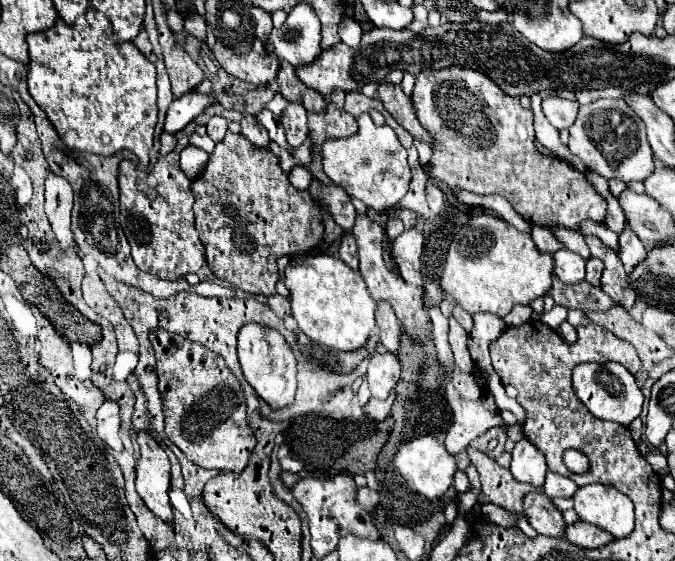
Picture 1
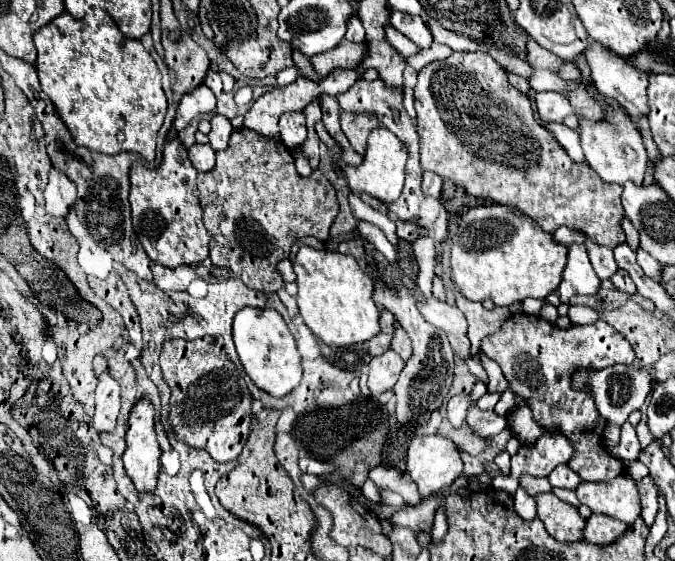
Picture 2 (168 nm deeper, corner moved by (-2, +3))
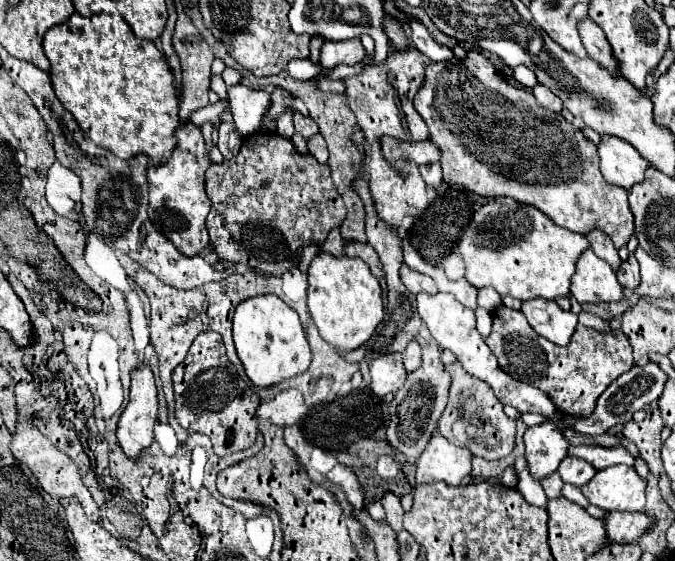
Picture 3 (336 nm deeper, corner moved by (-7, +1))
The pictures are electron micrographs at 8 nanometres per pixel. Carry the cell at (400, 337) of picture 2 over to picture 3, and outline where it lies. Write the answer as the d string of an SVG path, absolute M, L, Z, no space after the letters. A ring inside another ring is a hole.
M417 340L409 342L407 350L403 352L403 366L405 366L407 374L415 372L421 366L421 346L417 344Z

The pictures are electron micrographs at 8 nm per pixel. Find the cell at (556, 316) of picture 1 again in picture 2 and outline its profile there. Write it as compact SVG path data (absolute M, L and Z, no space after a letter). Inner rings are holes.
M572 244L568 248L568 262L558 286L560 302L569 304L574 294L596 294L600 290L600 278L594 274L594 268L588 260L584 244Z

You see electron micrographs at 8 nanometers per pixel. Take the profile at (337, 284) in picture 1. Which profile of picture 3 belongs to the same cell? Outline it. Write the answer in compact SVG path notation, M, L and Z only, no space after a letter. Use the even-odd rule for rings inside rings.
M319 252L309 266L307 306L321 338L337 350L345 352L355 350L367 342L385 316L381 286L371 274L369 266L361 258L337 258L327 252Z

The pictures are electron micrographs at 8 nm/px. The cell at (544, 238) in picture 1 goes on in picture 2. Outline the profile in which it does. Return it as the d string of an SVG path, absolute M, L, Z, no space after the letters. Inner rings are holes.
M560 226L560 228L556 228L556 230L552 232L552 236L554 236L554 240L556 240L556 242L560 242L560 244L566 244L566 246L570 246L570 244L576 244L576 242L586 242L586 236L578 234L576 230L570 230L570 228L566 228L566 226Z

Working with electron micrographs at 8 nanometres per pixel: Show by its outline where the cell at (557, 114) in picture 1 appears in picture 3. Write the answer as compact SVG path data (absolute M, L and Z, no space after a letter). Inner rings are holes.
M535 84L535 86L533 86L533 94L535 94L537 102L539 102L543 108L553 110L553 112L561 112L563 102L561 102L549 88L545 88L545 86L541 86L541 84Z

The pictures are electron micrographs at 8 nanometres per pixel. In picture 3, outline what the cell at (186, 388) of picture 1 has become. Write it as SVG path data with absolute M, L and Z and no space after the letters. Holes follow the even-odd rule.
M207 330L195 338L185 362L181 362L173 372L173 384L175 384L175 416L179 424L185 430L207 434L213 442L213 450L217 456L227 456L227 454L253 446L255 436L257 436L257 416L253 420L253 406L259 406L259 396L251 388L251 384L245 382L237 374L235 366L229 362L223 340L219 338L217 332Z

